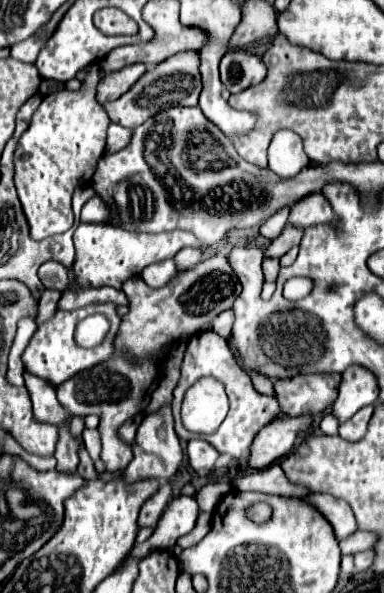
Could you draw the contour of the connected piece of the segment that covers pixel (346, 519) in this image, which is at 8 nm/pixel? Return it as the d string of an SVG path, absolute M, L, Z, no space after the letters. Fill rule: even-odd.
M323 493L307 495L305 501L309 505L313 505L329 521L329 525L333 527L337 539L345 539L345 537L349 537L357 529L353 511L351 511L349 505L345 505L345 501L335 499L331 495L323 495Z

